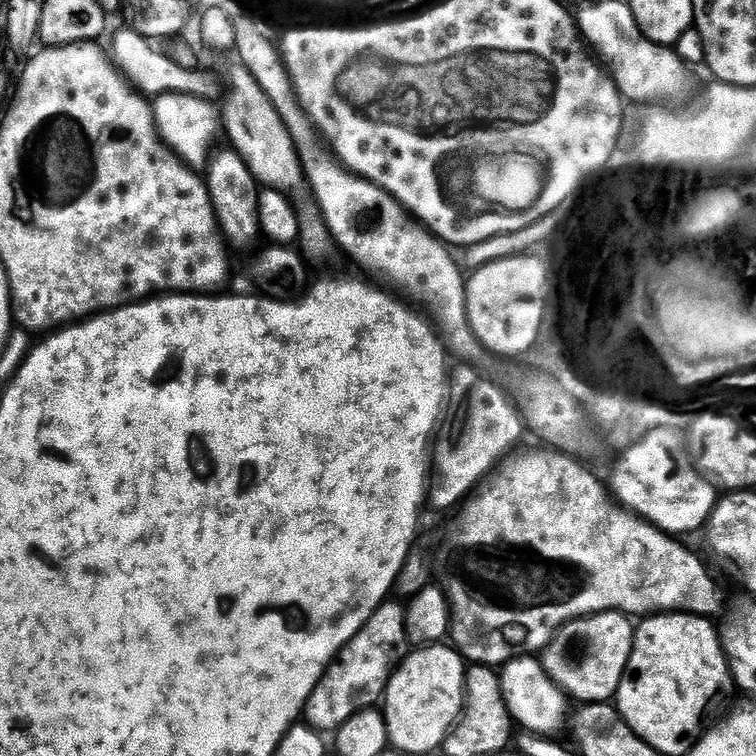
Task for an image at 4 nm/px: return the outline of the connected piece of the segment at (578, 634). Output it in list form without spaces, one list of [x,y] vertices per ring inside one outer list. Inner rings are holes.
[[[595,612],[593,616],[569,620],[543,649],[544,672],[565,697],[580,700],[576,702],[602,704],[611,701],[630,662],[633,635],[633,621],[622,612]]]

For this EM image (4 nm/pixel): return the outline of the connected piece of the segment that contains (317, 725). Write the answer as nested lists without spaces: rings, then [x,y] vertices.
[[[392,603],[380,605],[380,609],[369,618],[366,626],[362,626],[362,630],[358,630],[358,634],[350,638],[347,646],[322,674],[318,686],[314,686],[302,716],[311,727],[321,733],[335,733],[354,714],[381,703],[384,691],[388,688],[388,677],[396,671],[410,648],[405,605]]]

